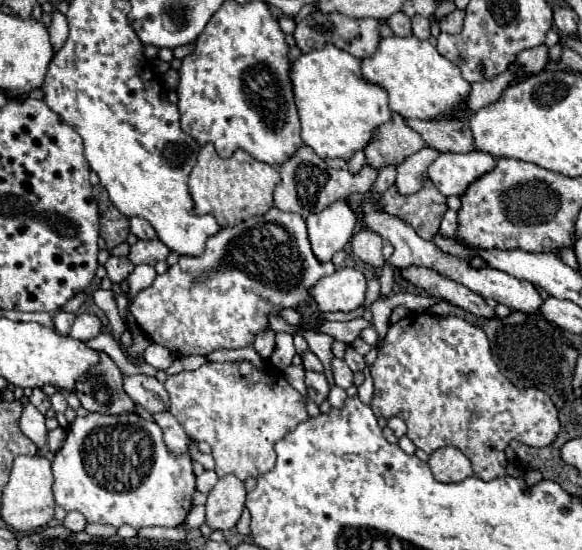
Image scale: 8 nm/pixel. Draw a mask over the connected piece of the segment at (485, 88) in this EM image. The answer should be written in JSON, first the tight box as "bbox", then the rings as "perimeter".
{"bbox":[467,69,515,115],"perimeter":[[[507,69],[505,73],[501,73],[501,75],[495,77],[493,81],[473,83],[473,89],[471,89],[469,101],[467,101],[471,115],[473,115],[475,111],[479,111],[481,107],[487,107],[489,103],[495,103],[495,101],[501,97],[501,93],[507,89],[507,85],[511,83],[513,77],[515,77],[515,75],[513,75],[513,69]]]}

